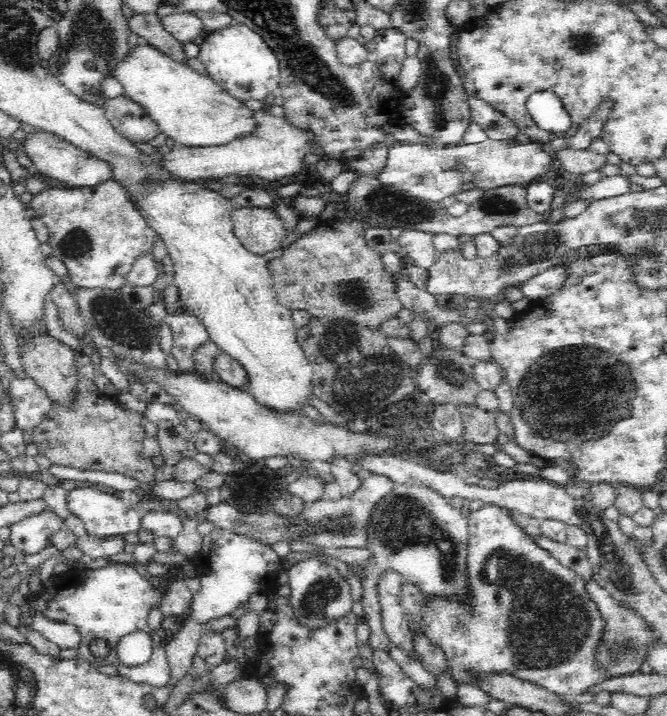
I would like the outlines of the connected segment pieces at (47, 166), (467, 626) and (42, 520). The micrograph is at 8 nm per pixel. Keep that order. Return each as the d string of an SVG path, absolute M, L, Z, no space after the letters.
M46 132L27 134L24 150L33 163L35 173L53 178L54 184L74 188L88 188L111 178L109 166L72 146L69 142Z
M483 505L479 510L466 511L470 534L466 565L472 602L461 604L437 595L434 595L434 600L425 600L416 585L405 582L400 599L402 607L410 615L410 627L426 631L428 638L442 647L447 662L452 663L450 673L456 682L473 684L474 673L502 671L536 683L554 694L565 697L586 694L592 686L598 686L611 677L608 669L596 659L596 650L604 640L606 619L592 601L586 581L540 547L536 539L514 521L510 512L498 505Z
M50 508L36 511L13 522L10 539L6 543L15 546L22 555L36 554L51 546L50 536L63 529L64 522L64 518Z

